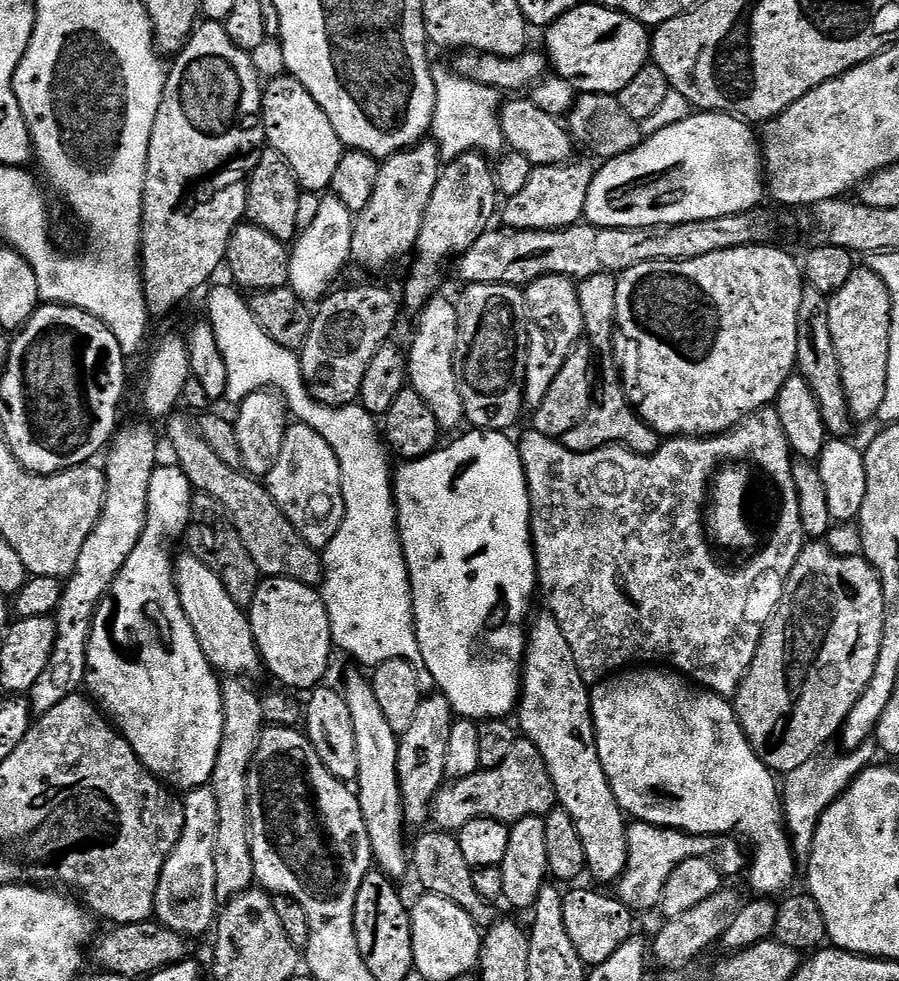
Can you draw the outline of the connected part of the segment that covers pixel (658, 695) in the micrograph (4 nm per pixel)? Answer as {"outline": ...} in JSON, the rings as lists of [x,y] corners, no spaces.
{"outline":[[[640,666],[635,670],[625,670],[613,675],[607,680],[601,680],[590,692],[592,698],[592,721],[596,727],[596,745],[600,761],[604,767],[606,778],[614,790],[614,798],[624,809],[629,817],[637,816],[637,821],[648,826],[658,828],[674,828],[682,832],[687,832],[690,836],[723,836],[736,831],[744,836],[752,836],[756,843],[756,861],[751,861],[752,868],[752,888],[764,898],[776,898],[779,892],[787,893],[792,883],[796,880],[796,860],[794,854],[793,841],[786,831],[786,816],[782,811],[782,796],[776,793],[776,780],[771,768],[765,766],[758,758],[758,754],[750,746],[746,738],[740,719],[736,716],[735,707],[725,697],[719,696],[717,692],[710,692],[703,686],[697,686],[688,677],[680,675],[675,670],[661,670],[656,666]]]}

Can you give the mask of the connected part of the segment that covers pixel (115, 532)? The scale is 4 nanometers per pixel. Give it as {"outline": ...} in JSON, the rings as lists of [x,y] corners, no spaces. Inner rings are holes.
{"outline":[[[136,428],[116,449],[106,463],[108,489],[100,521],[94,526],[90,538],[84,543],[82,554],[63,589],[63,600],[55,622],[59,628],[58,647],[51,653],[51,663],[30,691],[30,703],[38,714],[48,712],[68,695],[73,695],[86,680],[85,664],[88,658],[88,637],[93,631],[92,615],[96,603],[105,599],[116,581],[126,558],[140,542],[144,524],[148,520],[148,491],[150,478],[158,467],[156,461],[156,436],[148,428]]]}

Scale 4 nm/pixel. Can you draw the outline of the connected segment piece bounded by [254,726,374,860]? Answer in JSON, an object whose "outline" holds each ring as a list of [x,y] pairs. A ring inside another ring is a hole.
{"outline":[[[265,727],[264,731],[260,733],[260,745],[256,748],[254,768],[266,766],[266,760],[274,758],[274,756],[280,756],[282,750],[300,750],[300,754],[310,756],[313,776],[320,792],[321,809],[327,816],[328,824],[331,824],[332,833],[338,836],[336,842],[337,847],[340,847],[341,857],[345,860],[374,860],[368,823],[365,822],[364,815],[360,812],[360,801],[357,793],[347,783],[339,780],[338,777],[332,776],[331,773],[325,773],[324,768],[320,768],[320,765],[316,764],[319,755],[315,746],[303,731],[296,728]]]}

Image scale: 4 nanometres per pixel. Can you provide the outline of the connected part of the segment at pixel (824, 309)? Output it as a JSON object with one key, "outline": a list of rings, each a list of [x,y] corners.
{"outline":[[[815,290],[804,293],[802,310],[800,311],[800,333],[798,334],[798,358],[796,359],[799,375],[812,387],[818,398],[824,419],[824,431],[832,438],[851,437],[854,417],[846,390],[843,386],[842,370],[838,362],[838,354],[834,348],[834,338],[830,332],[828,321],[828,300]]]}

